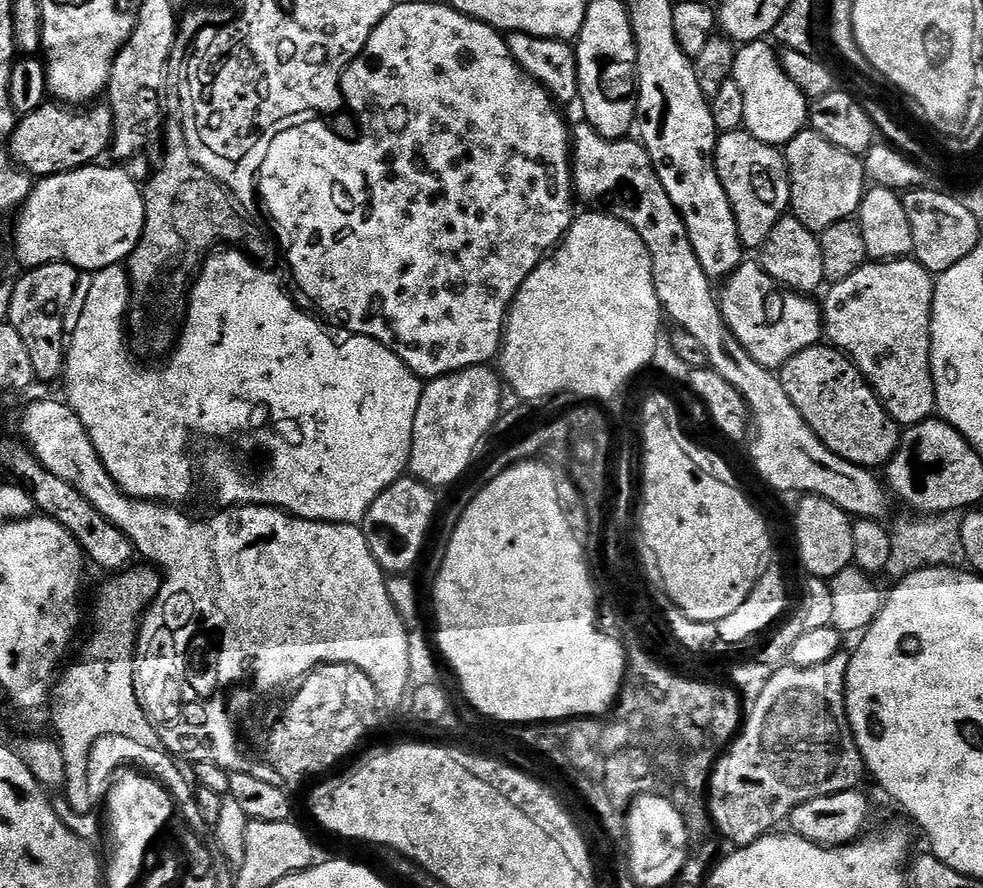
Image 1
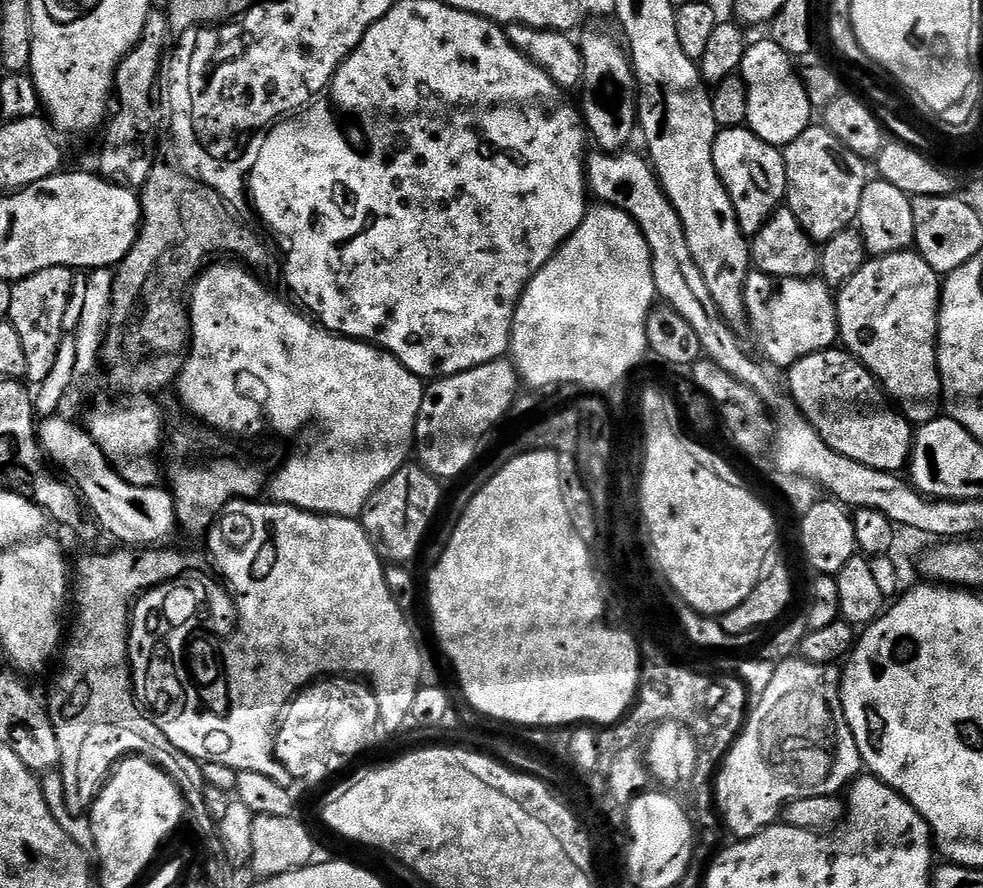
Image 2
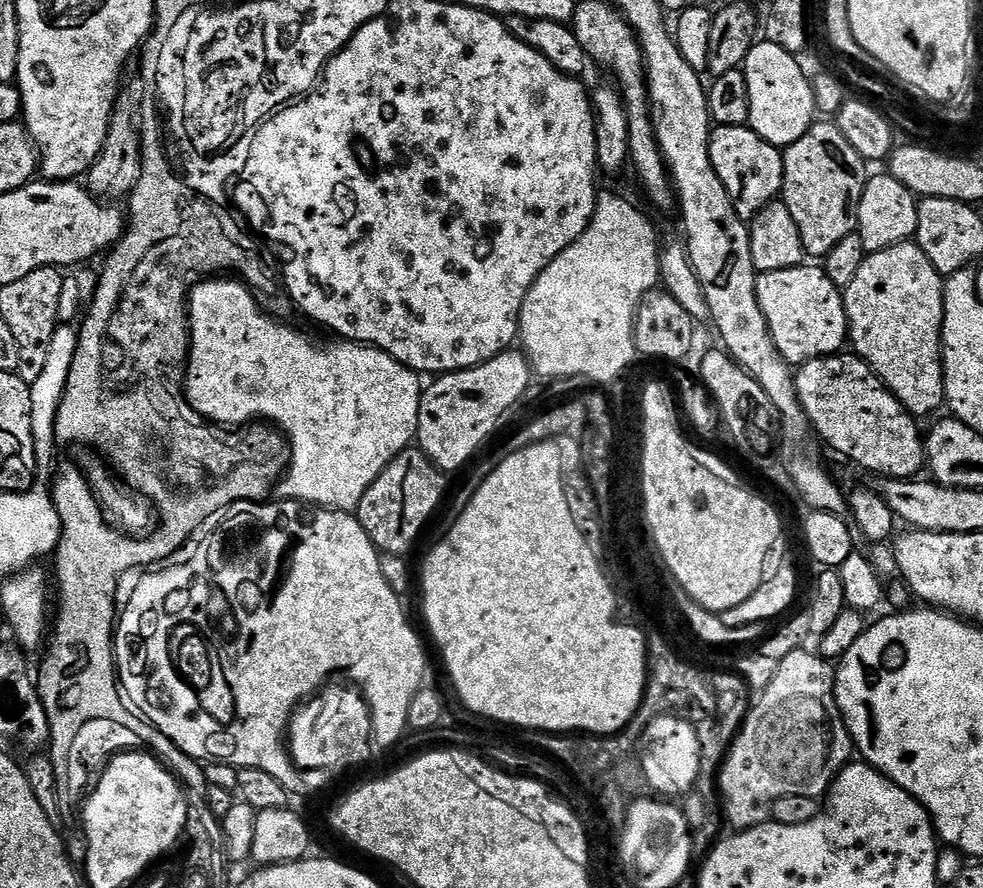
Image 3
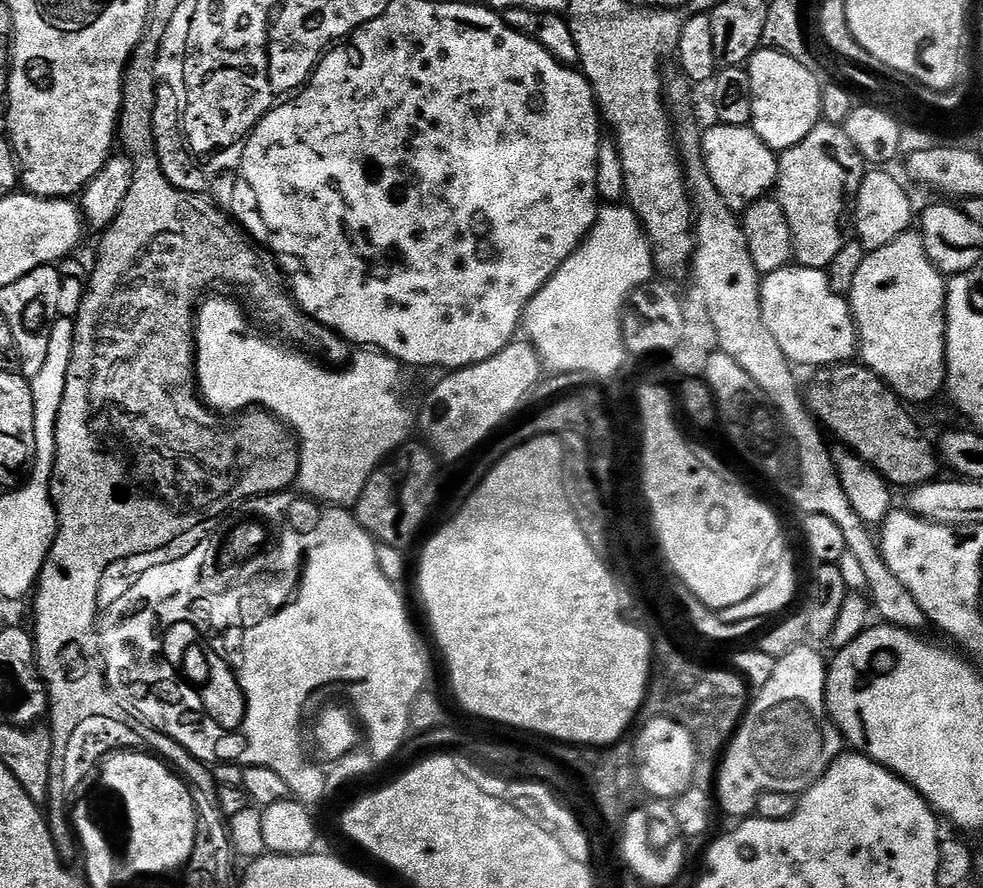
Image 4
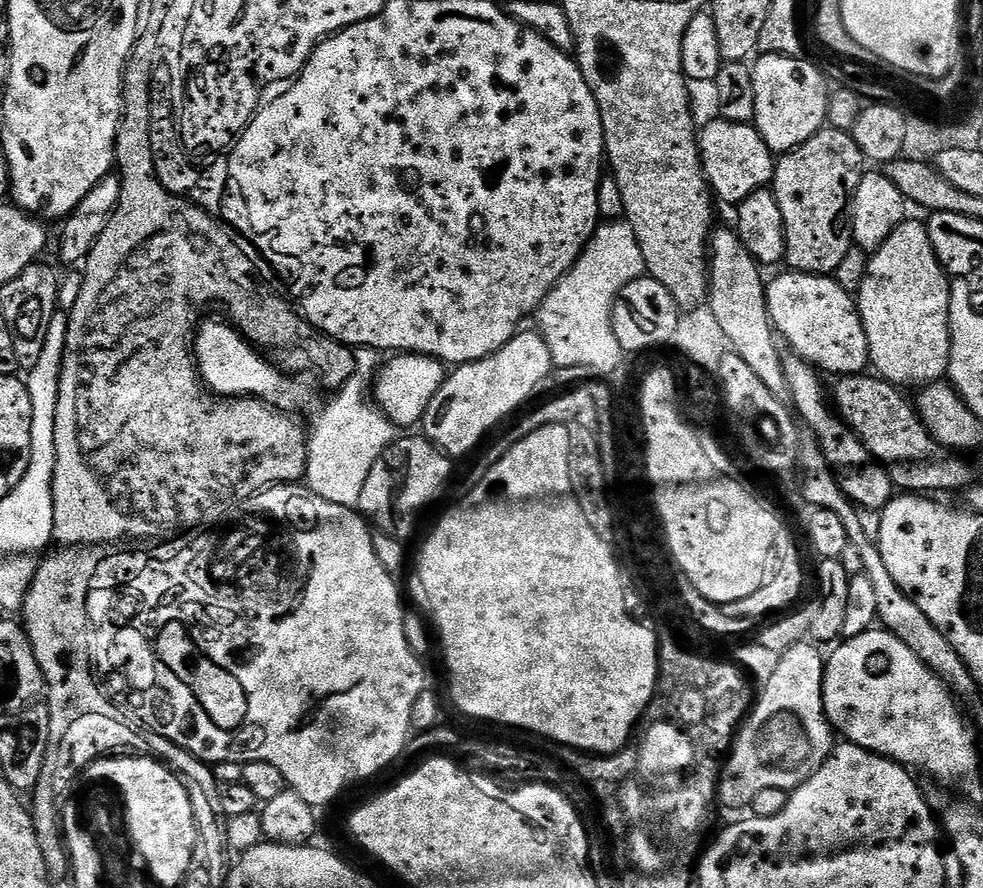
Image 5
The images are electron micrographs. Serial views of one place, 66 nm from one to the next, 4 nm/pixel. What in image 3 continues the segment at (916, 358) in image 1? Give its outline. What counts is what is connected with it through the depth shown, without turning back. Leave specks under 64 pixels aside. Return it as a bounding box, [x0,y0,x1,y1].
[843,242,945,418]

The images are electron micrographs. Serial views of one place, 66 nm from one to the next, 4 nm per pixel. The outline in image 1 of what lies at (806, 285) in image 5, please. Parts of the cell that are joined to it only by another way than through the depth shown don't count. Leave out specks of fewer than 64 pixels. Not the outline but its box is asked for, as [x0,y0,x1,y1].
[719,262,825,370]

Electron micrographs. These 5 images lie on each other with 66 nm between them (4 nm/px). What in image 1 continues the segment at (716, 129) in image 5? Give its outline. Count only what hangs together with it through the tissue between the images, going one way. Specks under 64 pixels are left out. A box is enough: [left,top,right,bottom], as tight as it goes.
[716,130,792,250]

